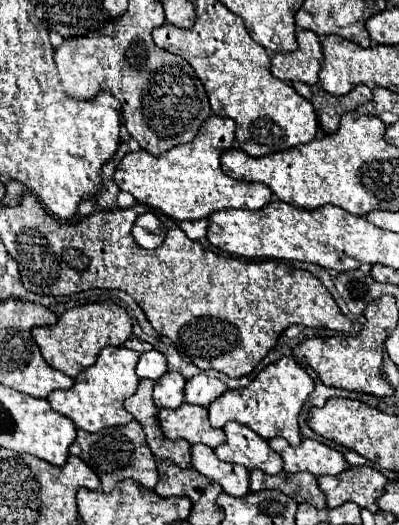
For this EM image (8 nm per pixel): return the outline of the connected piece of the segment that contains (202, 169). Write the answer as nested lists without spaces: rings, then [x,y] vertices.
[[[210,116],[200,134],[184,146],[168,150],[164,156],[152,156],[144,150],[128,152],[116,168],[114,180],[120,190],[130,192],[136,202],[160,210],[174,220],[202,220],[224,208],[258,210],[272,202],[272,190],[262,184],[246,184],[228,178],[220,168],[220,154],[234,146],[232,118]]]

